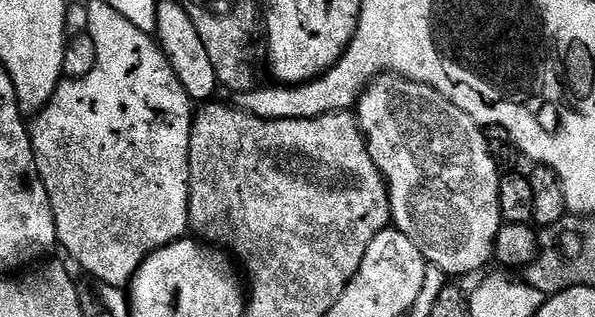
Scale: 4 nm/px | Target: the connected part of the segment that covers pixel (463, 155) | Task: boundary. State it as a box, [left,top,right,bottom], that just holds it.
[354,73,502,276]

